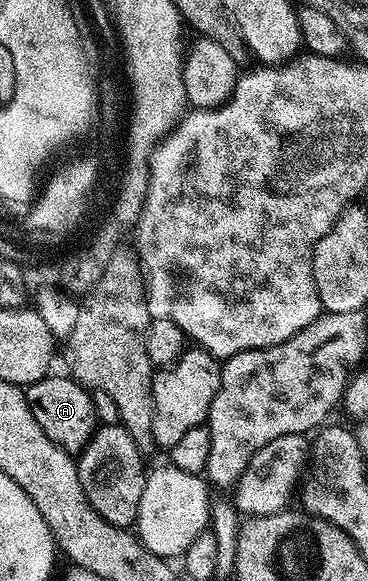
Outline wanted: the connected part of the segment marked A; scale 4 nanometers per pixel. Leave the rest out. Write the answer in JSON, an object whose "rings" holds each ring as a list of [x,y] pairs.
{"rings":[[[50,374],[39,382],[28,385],[24,389],[27,406],[31,406],[31,414],[35,414],[35,422],[62,450],[70,454],[79,454],[89,444],[94,432],[99,427],[94,397],[76,380],[68,375]]]}

